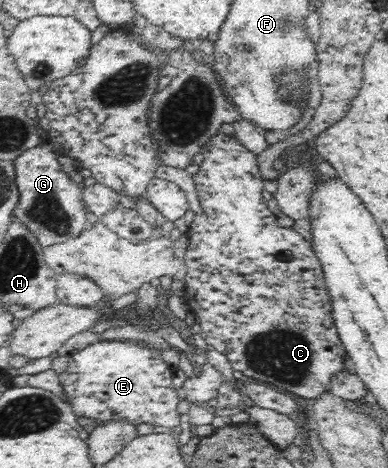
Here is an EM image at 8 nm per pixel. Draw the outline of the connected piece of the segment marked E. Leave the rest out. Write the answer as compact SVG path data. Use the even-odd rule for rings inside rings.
M114 337L111 340L97 341L70 355L66 367L60 371L59 378L65 400L77 414L76 417L84 416L102 421L128 420L135 425L146 422L167 428L181 426L184 418L177 413L180 398L173 387L173 368L165 362L161 354L161 350L154 348L146 340Z

